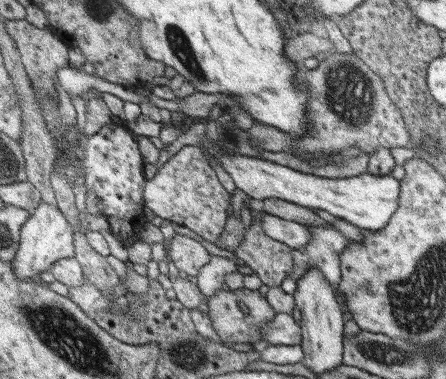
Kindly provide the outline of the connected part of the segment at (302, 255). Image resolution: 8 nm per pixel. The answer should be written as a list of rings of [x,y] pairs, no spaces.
[[[305,224],[304,227],[309,231],[309,240],[296,251],[292,273],[289,273],[289,277],[279,284],[279,287],[289,295],[293,294],[296,282],[305,269],[309,270],[313,267],[325,275],[325,279],[332,287],[338,287],[340,283],[339,255],[348,246],[345,237],[338,230],[335,231],[333,226],[317,227]]]

